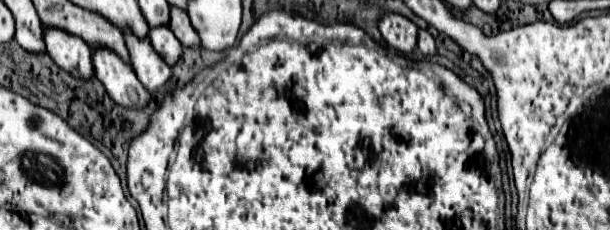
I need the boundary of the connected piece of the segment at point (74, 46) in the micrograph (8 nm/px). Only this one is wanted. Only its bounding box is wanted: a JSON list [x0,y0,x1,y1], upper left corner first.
[43,27,95,79]

